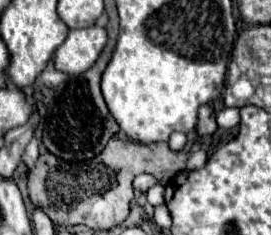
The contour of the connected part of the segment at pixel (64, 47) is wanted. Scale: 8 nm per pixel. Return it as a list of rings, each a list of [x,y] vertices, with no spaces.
[[[93,25],[87,29],[71,29],[53,55],[55,69],[67,75],[85,73],[97,61],[105,41],[107,31],[103,27]]]

